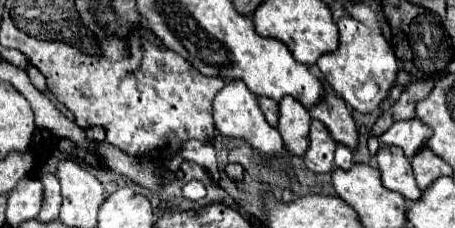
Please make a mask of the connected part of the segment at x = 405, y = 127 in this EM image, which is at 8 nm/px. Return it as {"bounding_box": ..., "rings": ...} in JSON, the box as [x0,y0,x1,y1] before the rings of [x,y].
{"bounding_box":[380,119,430,157],"rings":[[[418,119],[410,121],[398,121],[394,123],[382,137],[380,141],[384,145],[396,145],[404,151],[406,157],[412,157],[420,147],[426,145],[430,137],[430,127],[422,125]]]}

